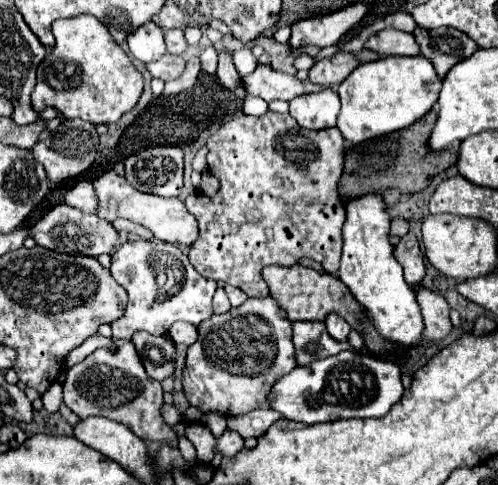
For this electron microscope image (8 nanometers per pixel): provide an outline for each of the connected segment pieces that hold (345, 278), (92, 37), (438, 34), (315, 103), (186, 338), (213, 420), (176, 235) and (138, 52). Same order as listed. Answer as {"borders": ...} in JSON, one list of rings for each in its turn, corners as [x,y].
{"borders":[[[[379,194],[361,196],[345,206],[347,220],[343,226],[343,258],[339,268],[339,280],[345,282],[355,300],[365,308],[371,324],[381,334],[381,338],[401,344],[405,348],[415,348],[421,344],[423,318],[421,308],[415,298],[415,290],[405,282],[401,264],[393,256],[393,246],[389,244],[389,224],[391,218],[385,212],[383,198]]],[[[81,14],[77,18],[55,20],[53,36],[55,46],[37,66],[37,84],[31,94],[35,112],[51,106],[65,118],[113,124],[135,108],[143,92],[143,76],[95,16]]],[[[415,28],[413,36],[421,48],[421,56],[425,56],[435,66],[439,78],[443,78],[457,62],[469,58],[477,50],[477,44],[455,28]]],[[[325,88],[315,94],[297,96],[291,100],[291,116],[301,128],[323,130],[335,126],[339,116],[339,94],[333,88]]],[[[175,322],[169,328],[169,336],[175,340],[175,344],[185,344],[191,346],[197,340],[197,328],[189,322]]],[[[209,412],[209,414],[203,414],[201,422],[205,426],[209,426],[209,430],[215,434],[215,436],[221,436],[227,428],[227,418],[221,416],[221,414],[215,414],[215,412]]],[[[107,170],[101,176],[97,176],[93,180],[93,188],[99,198],[99,204],[97,204],[99,218],[111,220],[111,222],[117,218],[127,218],[131,222],[137,222],[137,224],[149,228],[157,240],[163,240],[169,244],[191,246],[195,242],[195,236],[199,234],[195,216],[185,208],[185,204],[179,198],[161,198],[155,194],[139,192],[125,180],[125,176],[117,174],[115,170]]],[[[147,22],[139,26],[135,32],[131,32],[127,36],[127,44],[129,44],[131,54],[145,64],[159,60],[165,54],[163,30],[153,22]]]]}

